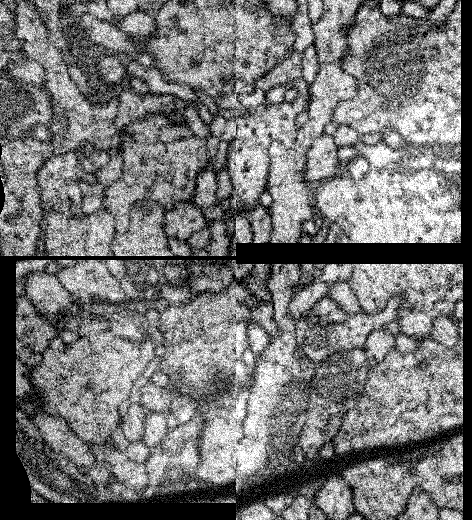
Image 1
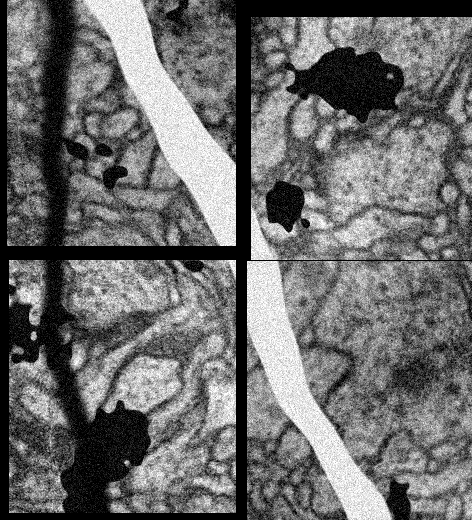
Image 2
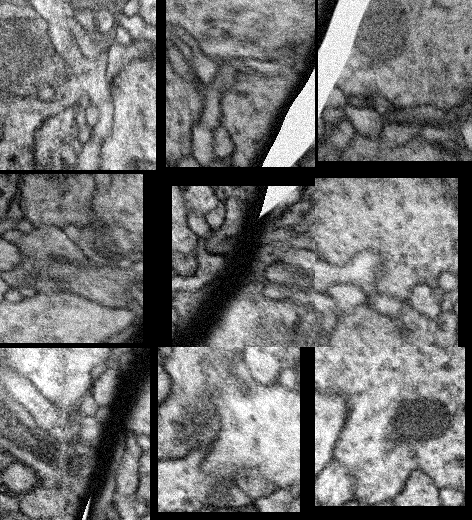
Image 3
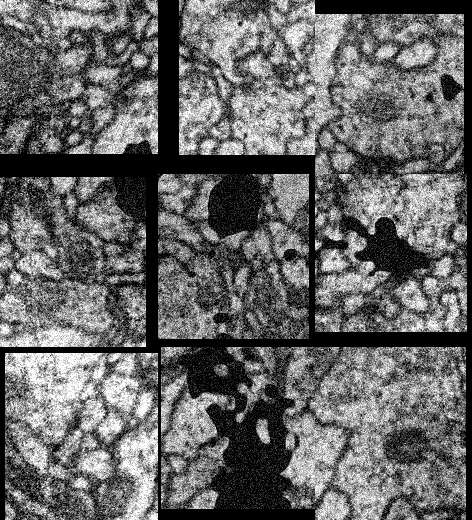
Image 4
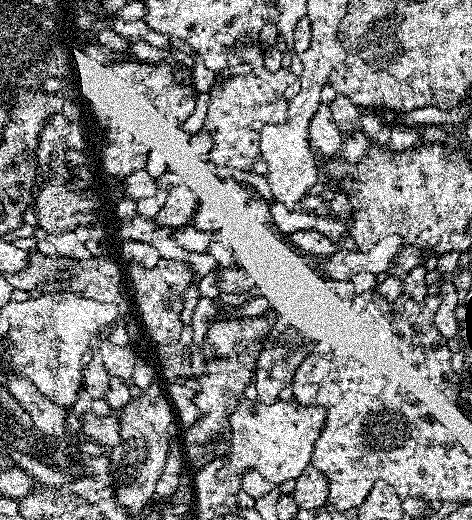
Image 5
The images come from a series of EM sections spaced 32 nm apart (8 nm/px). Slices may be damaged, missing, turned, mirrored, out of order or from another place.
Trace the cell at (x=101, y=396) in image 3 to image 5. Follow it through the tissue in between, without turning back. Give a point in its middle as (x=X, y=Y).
(x=96, y=377)

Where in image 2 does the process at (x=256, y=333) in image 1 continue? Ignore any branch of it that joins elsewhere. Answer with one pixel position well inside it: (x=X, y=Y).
(x=174, y=236)

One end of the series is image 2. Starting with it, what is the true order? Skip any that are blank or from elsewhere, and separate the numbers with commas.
2, 4, 5, 3, 1

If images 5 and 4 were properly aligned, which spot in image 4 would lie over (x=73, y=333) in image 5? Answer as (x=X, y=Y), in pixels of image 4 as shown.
(x=74, y=371)

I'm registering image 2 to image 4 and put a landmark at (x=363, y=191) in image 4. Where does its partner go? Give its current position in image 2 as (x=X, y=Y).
(x=341, y=158)

